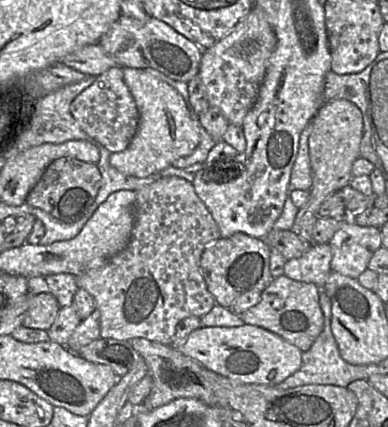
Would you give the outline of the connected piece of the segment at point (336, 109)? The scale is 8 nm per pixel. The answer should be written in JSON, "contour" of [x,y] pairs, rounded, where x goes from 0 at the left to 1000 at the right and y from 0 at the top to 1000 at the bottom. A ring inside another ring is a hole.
{"contour":[[[866,232],[838,239],[804,281],[804,307],[796,319],[796,365],[804,398],[804,433],[796,445],[794,471],[768,489],[755,543],[765,550],[776,532],[804,508],[817,508],[827,478],[856,454],[897,436],[907,419],[907,386],[928,368],[928,333],[936,316],[936,267],[928,255],[889,232]]]}

